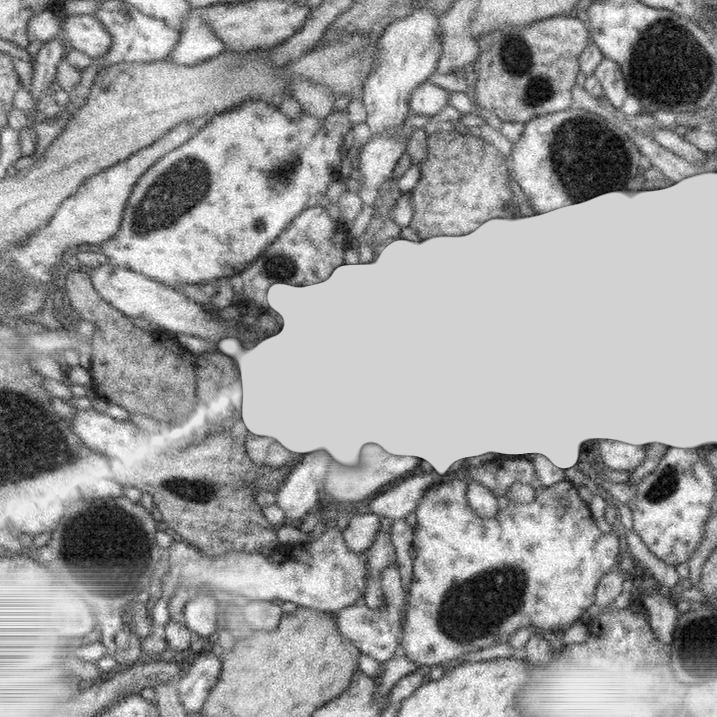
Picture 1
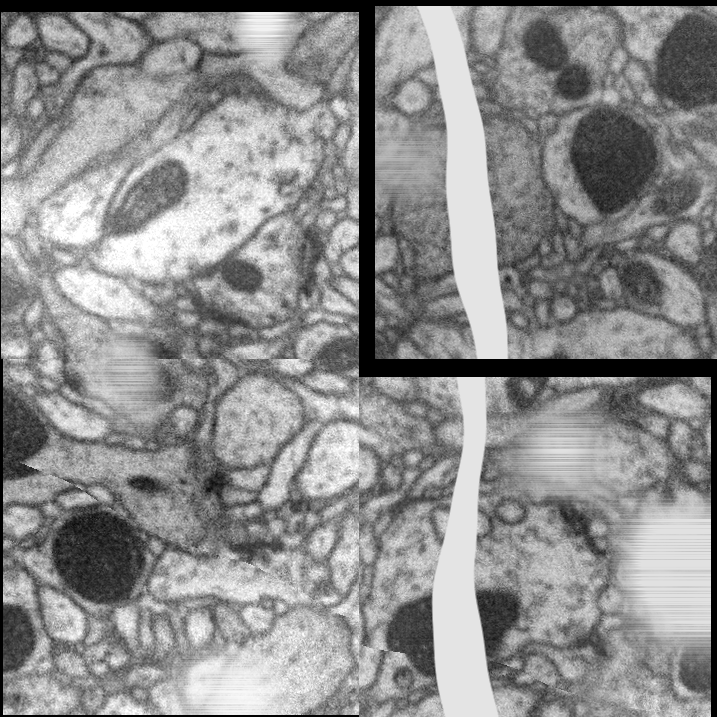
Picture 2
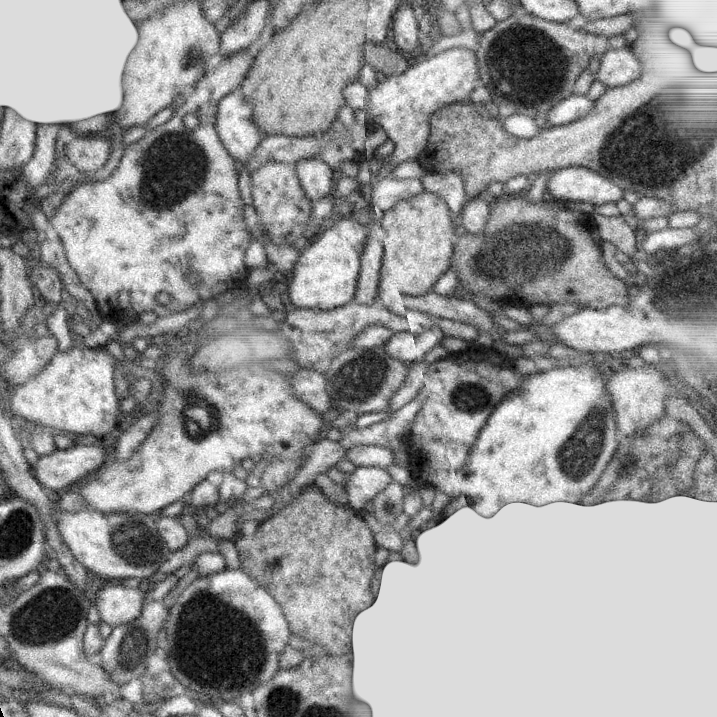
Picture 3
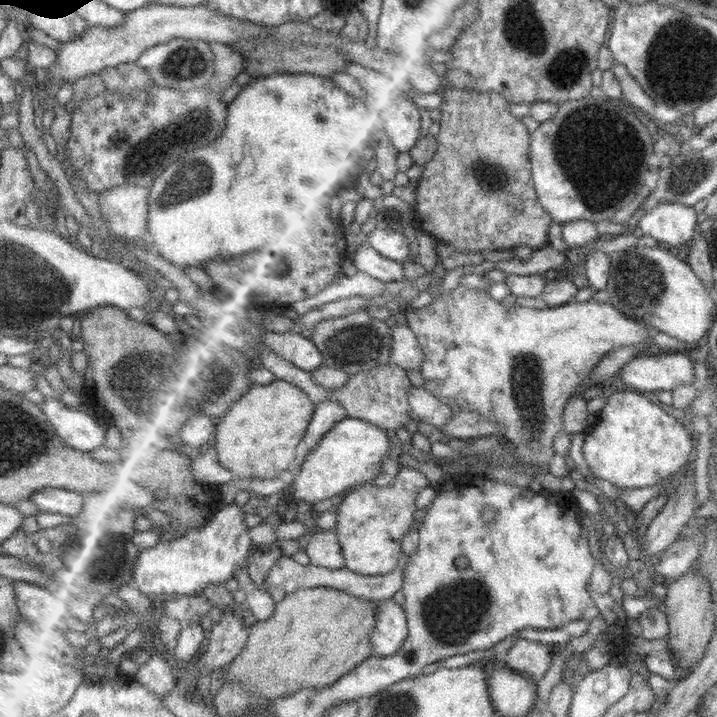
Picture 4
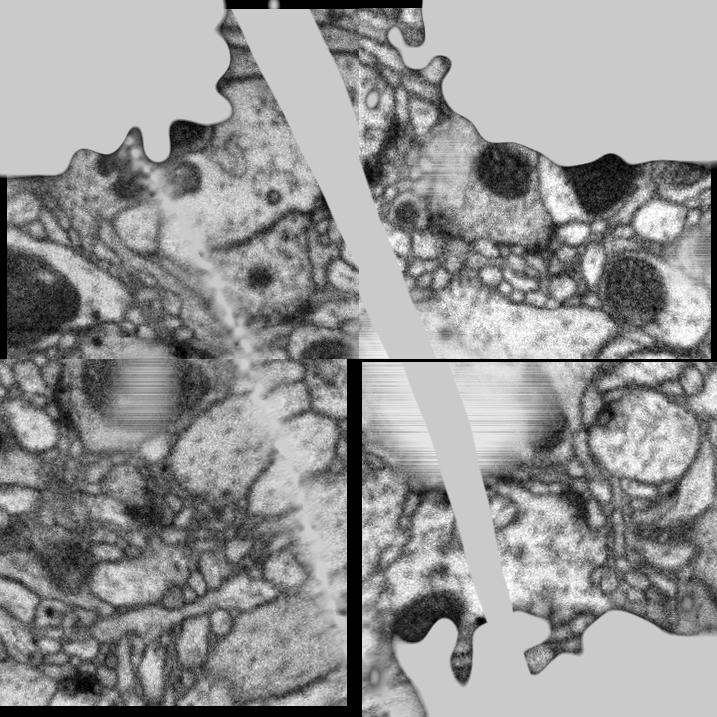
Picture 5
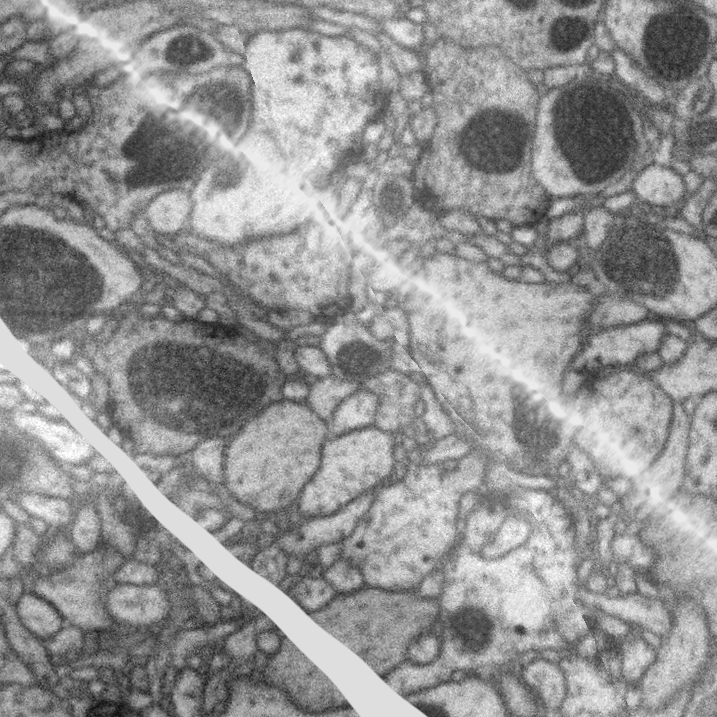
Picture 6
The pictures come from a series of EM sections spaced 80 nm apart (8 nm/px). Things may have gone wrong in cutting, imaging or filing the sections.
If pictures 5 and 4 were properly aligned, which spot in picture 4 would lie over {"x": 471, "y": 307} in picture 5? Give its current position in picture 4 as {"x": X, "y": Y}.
{"x": 465, "y": 309}

